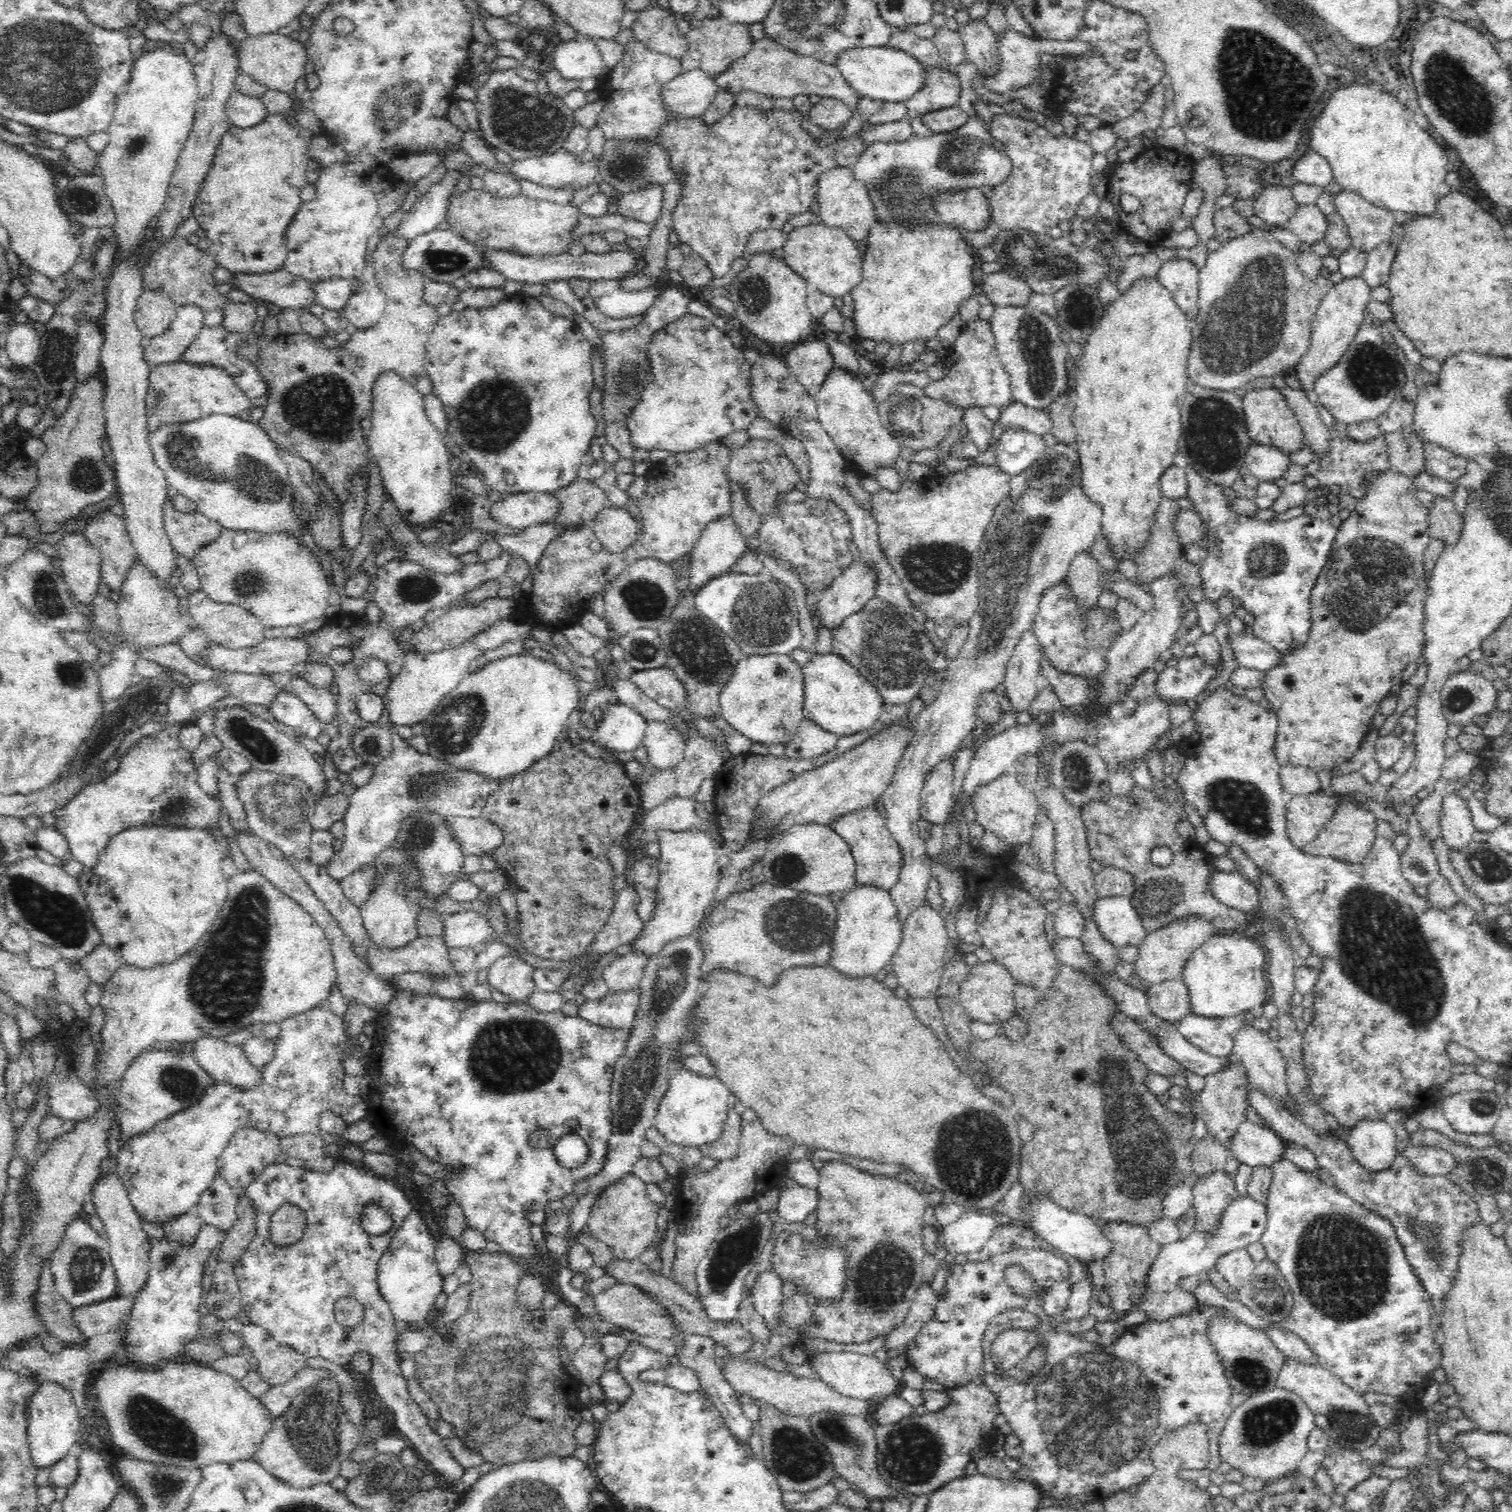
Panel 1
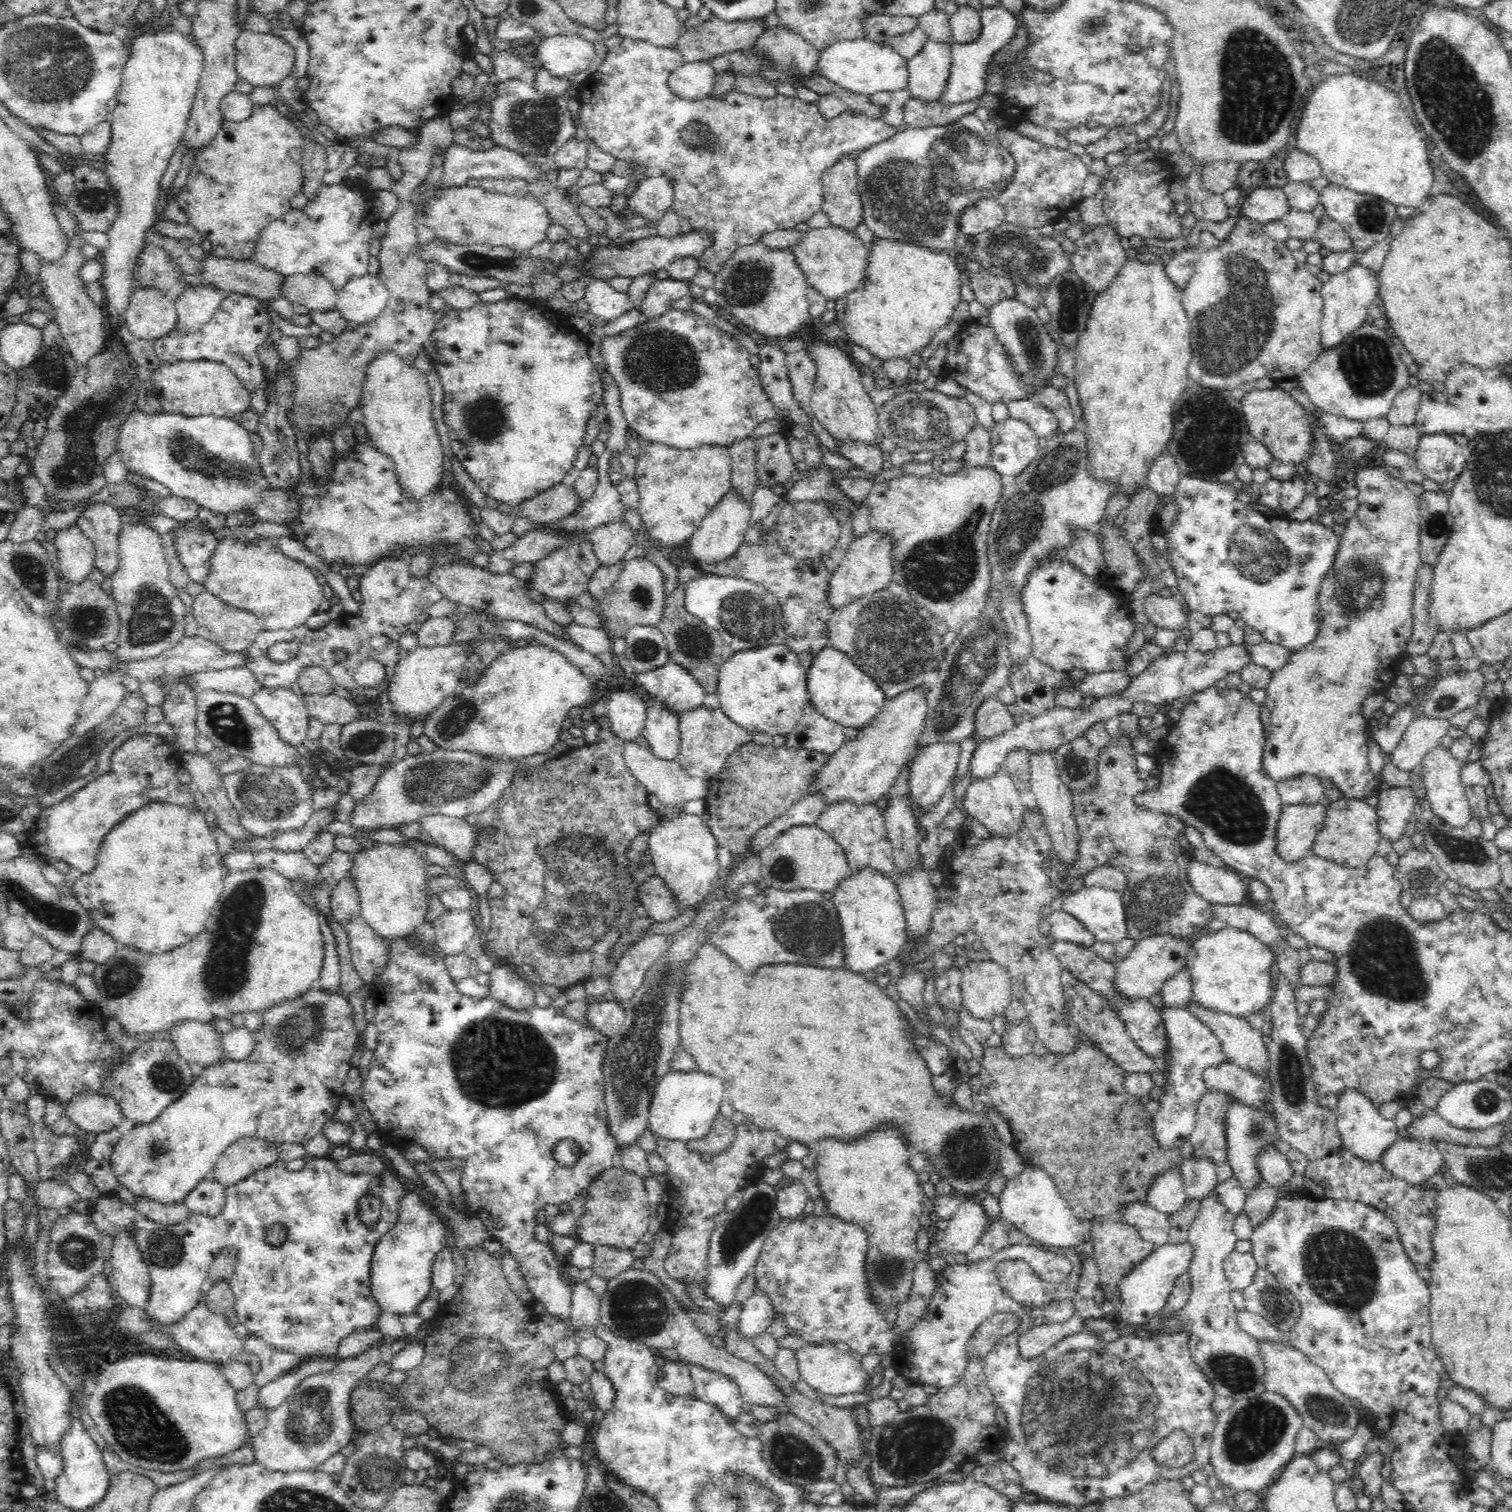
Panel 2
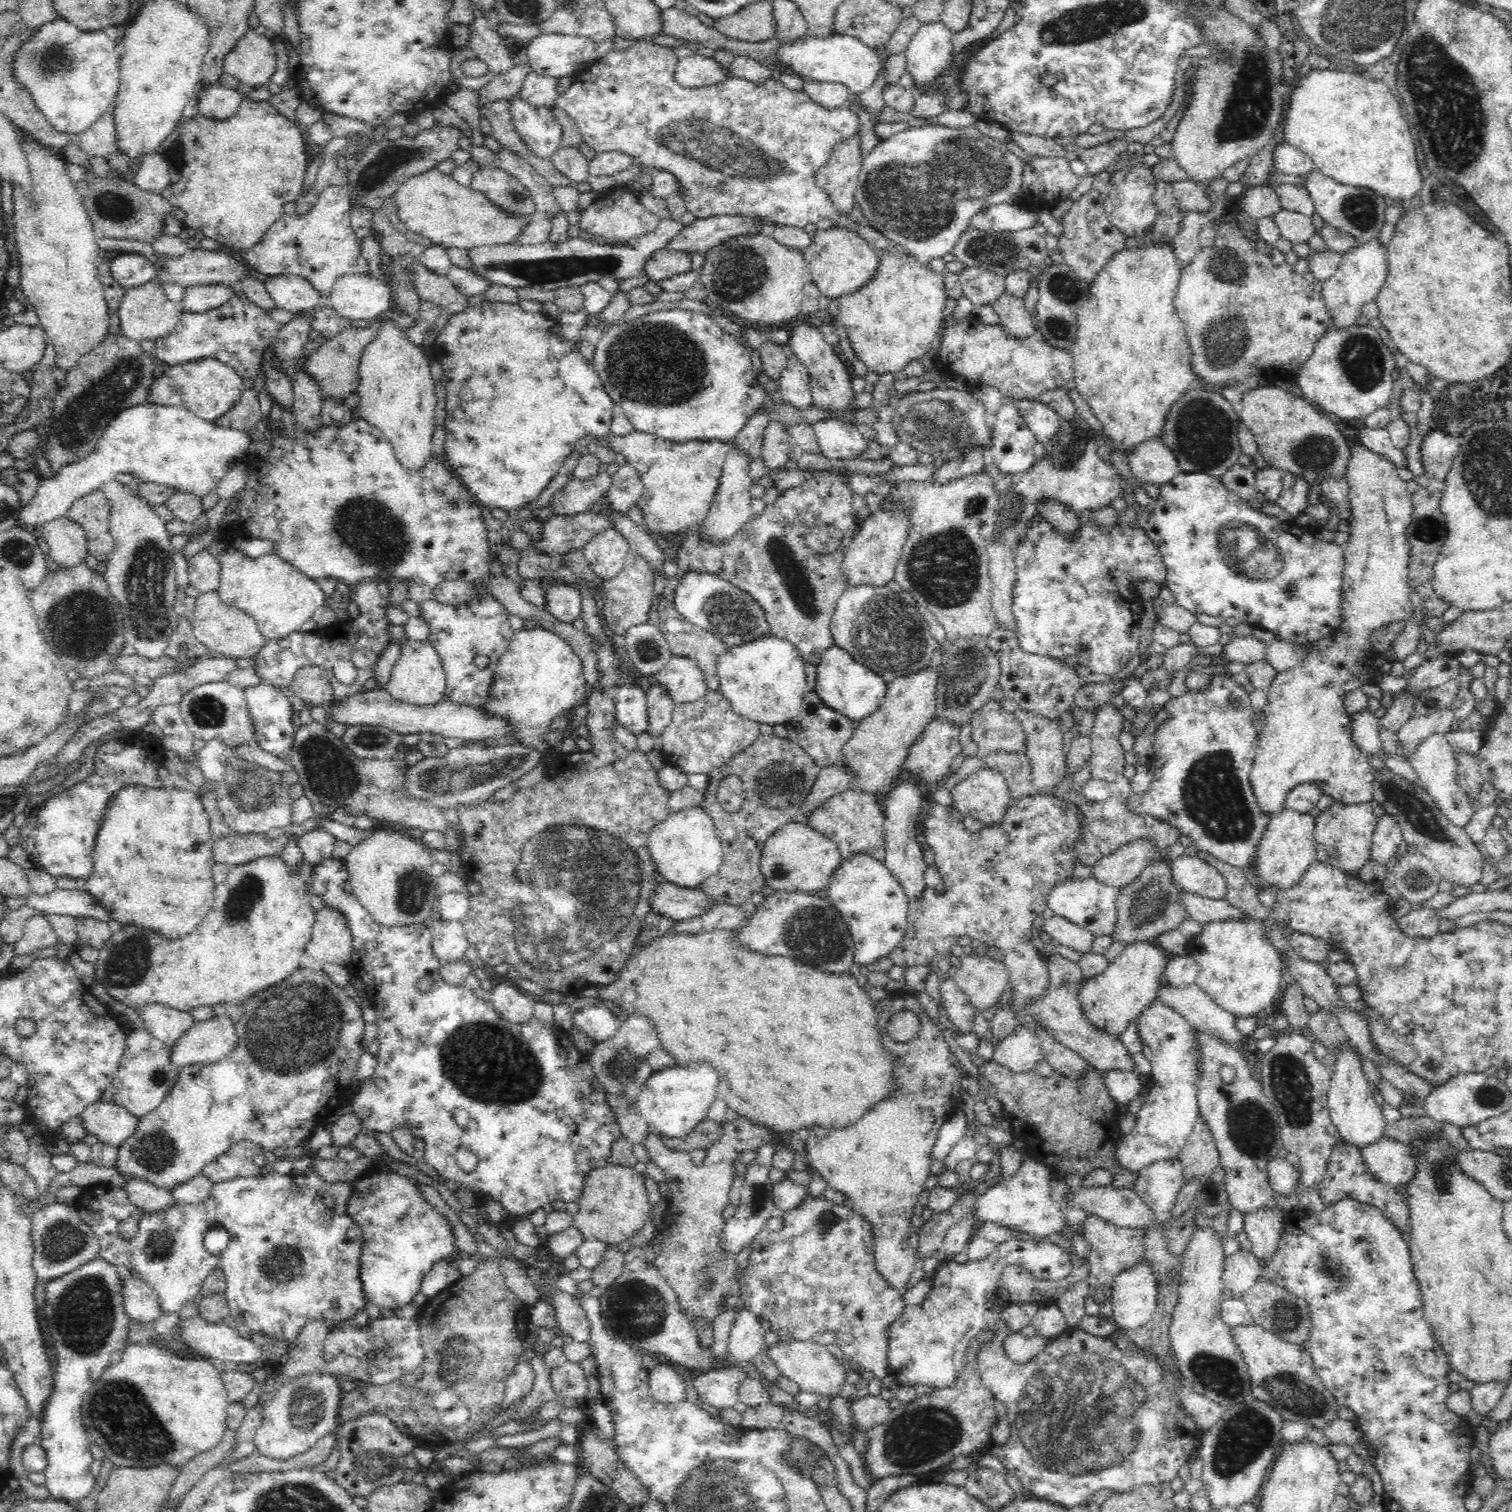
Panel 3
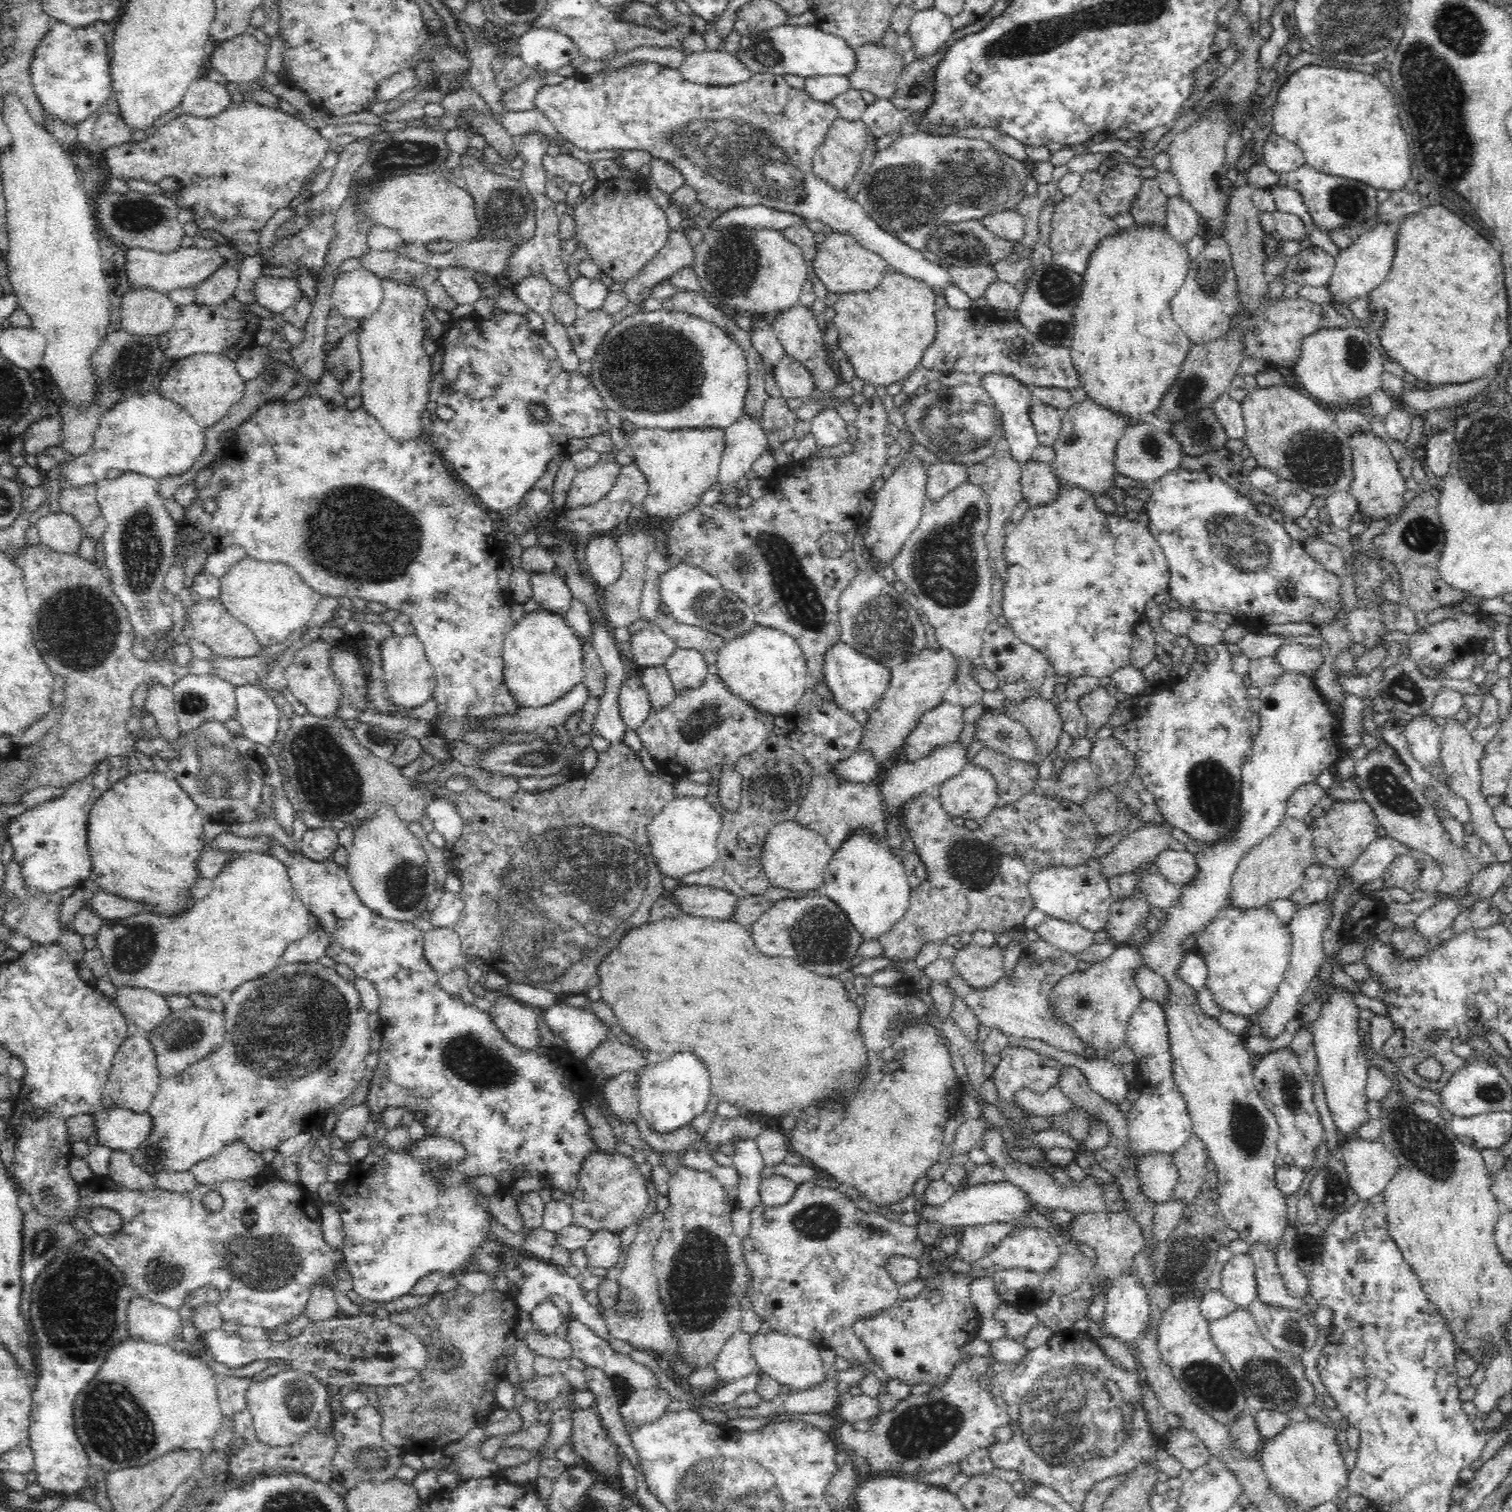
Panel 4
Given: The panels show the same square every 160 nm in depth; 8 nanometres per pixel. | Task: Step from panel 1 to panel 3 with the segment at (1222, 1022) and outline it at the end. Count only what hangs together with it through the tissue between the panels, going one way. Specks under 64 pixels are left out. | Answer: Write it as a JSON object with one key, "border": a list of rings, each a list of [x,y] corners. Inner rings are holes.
{"border":[[[1154,1001],[1138,1016],[1138,1025],[1146,1044],[1142,1054],[1151,1064],[1152,1084],[1144,1104],[1135,1114],[1136,1125],[1118,1144],[1120,1161],[1130,1171],[1142,1170],[1159,1160],[1177,1158],[1200,1115],[1198,1086],[1204,1066],[1198,1030],[1170,1005]]]}

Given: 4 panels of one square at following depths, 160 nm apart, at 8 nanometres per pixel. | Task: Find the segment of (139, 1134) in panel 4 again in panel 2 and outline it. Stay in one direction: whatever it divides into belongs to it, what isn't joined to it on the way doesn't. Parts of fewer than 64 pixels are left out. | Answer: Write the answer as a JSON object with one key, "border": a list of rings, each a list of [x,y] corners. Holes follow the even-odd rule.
{"border":[[[77,1092],[65,1104],[64,1114],[88,1133],[109,1131],[123,1120],[119,1104],[111,1096]]]}

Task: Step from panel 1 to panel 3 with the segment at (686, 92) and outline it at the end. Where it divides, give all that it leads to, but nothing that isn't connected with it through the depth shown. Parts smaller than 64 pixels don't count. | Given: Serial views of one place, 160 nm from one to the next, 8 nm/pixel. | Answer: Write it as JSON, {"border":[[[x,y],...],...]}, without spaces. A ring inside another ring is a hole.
{"border":[[[698,54],[682,58],[677,64],[674,81],[685,88],[703,88],[726,80],[731,73],[713,59]]]}

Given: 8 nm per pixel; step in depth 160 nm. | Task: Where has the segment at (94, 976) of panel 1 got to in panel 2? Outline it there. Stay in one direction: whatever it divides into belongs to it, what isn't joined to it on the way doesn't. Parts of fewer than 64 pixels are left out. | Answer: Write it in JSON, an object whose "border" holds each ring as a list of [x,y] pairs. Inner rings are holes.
{"border":[[[96,927],[84,938],[78,957],[83,961],[94,963],[96,967],[102,967],[102,964],[107,964],[113,958],[117,948],[114,939]]]}

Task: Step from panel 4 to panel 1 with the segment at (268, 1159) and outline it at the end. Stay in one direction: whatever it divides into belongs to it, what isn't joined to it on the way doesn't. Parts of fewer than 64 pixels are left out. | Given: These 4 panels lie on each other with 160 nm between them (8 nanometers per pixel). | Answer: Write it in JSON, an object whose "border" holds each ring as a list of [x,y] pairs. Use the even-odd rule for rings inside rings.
{"border":[[[368,863],[340,881],[340,886],[346,897],[360,909],[372,897],[378,876],[380,873],[376,870],[375,863]],[[326,1004],[310,1012],[298,1014],[294,1018],[286,1018],[284,1022],[280,1022],[280,1039],[275,1042],[276,1058],[270,1064],[260,1067],[264,1075],[264,1084],[260,1084],[250,1092],[242,1092],[239,1088],[231,1086],[231,1083],[217,1081],[204,1092],[204,1098],[196,1106],[184,1112],[176,1112],[174,1116],[158,1122],[150,1132],[138,1134],[123,1143],[116,1154],[118,1161],[116,1174],[128,1189],[131,1203],[135,1206],[139,1217],[144,1222],[164,1228],[174,1218],[195,1211],[202,1194],[210,1188],[218,1176],[218,1160],[221,1152],[226,1148],[230,1137],[244,1125],[264,1129],[282,1138],[306,1133],[318,1135],[321,1131],[319,1116],[326,1109],[336,1112],[346,1124],[368,1119],[368,1102],[362,1100],[359,1094],[348,1094],[343,1087],[345,1072],[341,1060],[348,1048],[343,1022],[344,1019],[336,1016]]]}

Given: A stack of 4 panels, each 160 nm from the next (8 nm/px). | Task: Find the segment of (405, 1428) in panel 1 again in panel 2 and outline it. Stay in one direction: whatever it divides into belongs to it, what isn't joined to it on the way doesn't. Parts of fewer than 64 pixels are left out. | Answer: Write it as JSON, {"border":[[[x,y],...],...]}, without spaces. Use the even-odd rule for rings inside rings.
{"border":[[[327,1155],[306,1160],[305,1166],[298,1171],[292,1171],[286,1169],[286,1167],[282,1168],[282,1166],[277,1166],[275,1163],[260,1167],[243,1182],[225,1187],[226,1206],[224,1206],[224,1210],[220,1212],[220,1216],[216,1216],[216,1218],[210,1218],[203,1214],[191,1213],[190,1218],[188,1218],[186,1222],[178,1224],[178,1226],[166,1226],[165,1224],[160,1224],[146,1218],[140,1211],[136,1210],[134,1205],[121,1201],[118,1196],[109,1196],[109,1193],[101,1194],[98,1202],[96,1202],[96,1206],[93,1206],[94,1212],[90,1213],[90,1217],[92,1217],[92,1221],[96,1223],[96,1227],[100,1229],[100,1232],[110,1234],[110,1236],[113,1236],[113,1232],[116,1229],[121,1229],[122,1227],[126,1227],[134,1233],[134,1239],[138,1241],[138,1249],[140,1249],[144,1261],[148,1264],[151,1278],[150,1294],[143,1308],[143,1312],[145,1312],[147,1318],[149,1318],[149,1322],[151,1322],[155,1328],[170,1328],[170,1326],[180,1324],[180,1322],[192,1312],[193,1308],[197,1306],[198,1302],[200,1302],[200,1286],[202,1286],[204,1280],[209,1276],[209,1268],[215,1261],[218,1253],[224,1247],[236,1247],[236,1249],[238,1249],[238,1258],[236,1260],[235,1272],[230,1278],[230,1286],[236,1297],[235,1312],[238,1322],[244,1324],[250,1333],[258,1335],[262,1340],[269,1342],[277,1349],[288,1350],[302,1355],[303,1357],[327,1356],[327,1358],[332,1358],[337,1361],[341,1359],[338,1356],[338,1352],[340,1352],[340,1344],[342,1344],[344,1338],[348,1338],[350,1334],[356,1334],[358,1330],[379,1329],[378,1320],[380,1320],[382,1310],[378,1301],[374,1298],[374,1295],[372,1295],[372,1258],[374,1258],[376,1244],[396,1226],[396,1222],[398,1222],[400,1216],[400,1206],[402,1206],[400,1202],[402,1202],[402,1198],[406,1196],[408,1188],[408,1185],[403,1179],[399,1178],[396,1174],[390,1174],[390,1172],[386,1172],[384,1177],[376,1177],[375,1175],[366,1174],[365,1172],[346,1172],[340,1169],[338,1163]],[[365,1194],[377,1196],[383,1202],[380,1220],[378,1220],[378,1223],[372,1229],[366,1227],[357,1216],[357,1204]],[[274,1223],[284,1223],[288,1226],[288,1240],[280,1246],[272,1246],[268,1244],[265,1239],[268,1228]]]}

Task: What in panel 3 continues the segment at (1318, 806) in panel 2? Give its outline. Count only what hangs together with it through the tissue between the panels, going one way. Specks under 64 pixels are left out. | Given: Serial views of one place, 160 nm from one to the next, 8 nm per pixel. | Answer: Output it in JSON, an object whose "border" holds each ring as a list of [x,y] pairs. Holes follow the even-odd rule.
{"border":[[[1284,808],[1273,816],[1260,840],[1260,846],[1256,850],[1254,870],[1249,875],[1259,891],[1279,890],[1280,887],[1291,887],[1298,882],[1306,869],[1317,860],[1315,828],[1316,818],[1312,814]]]}

